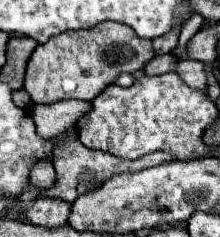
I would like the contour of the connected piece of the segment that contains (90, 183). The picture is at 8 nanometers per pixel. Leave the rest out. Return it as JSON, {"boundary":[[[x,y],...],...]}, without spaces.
{"boundary":[[[78,139],[70,141],[70,143],[64,143],[62,147],[58,147],[58,151],[54,151],[54,169],[56,169],[56,181],[50,189],[42,191],[44,197],[50,197],[50,199],[62,199],[66,203],[72,203],[78,195],[82,193],[88,193],[88,191],[94,191],[98,189],[106,179],[118,175],[118,173],[134,173],[134,171],[140,171],[140,169],[146,169],[146,167],[154,167],[162,165],[162,163],[170,163],[174,161],[174,155],[166,153],[166,151],[158,151],[158,153],[150,153],[146,157],[140,157],[140,159],[120,159],[120,157],[114,157],[110,153],[104,153],[104,151],[94,151],[94,149],[88,149],[84,147]]]}

